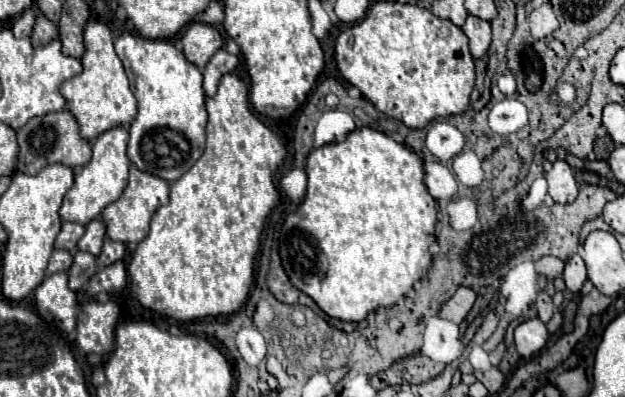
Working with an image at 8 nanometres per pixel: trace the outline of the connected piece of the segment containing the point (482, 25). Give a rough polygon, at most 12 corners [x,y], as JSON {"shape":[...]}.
{"shape":[[468,16],[462,30],[470,40],[472,58],[490,46],[490,22]]}

